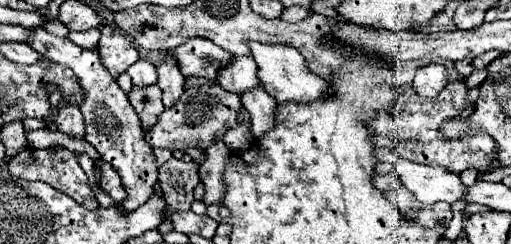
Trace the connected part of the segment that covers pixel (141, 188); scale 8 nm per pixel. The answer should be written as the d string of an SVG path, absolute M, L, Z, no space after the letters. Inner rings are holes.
M44 27L30 29L28 39L24 43L30 45L42 57L46 57L50 61L58 61L60 65L70 67L78 75L80 85L84 87L84 103L82 103L80 111L86 121L86 141L122 177L122 185L128 191L128 197L118 207L124 213L136 211L136 207L146 203L150 199L150 195L154 193L154 185L158 183L158 165L156 165L152 147L148 147L148 143L144 143L140 119L138 119L136 111L132 109L126 93L118 87L118 83L112 79L112 75L108 75L108 71L104 71L96 51L82 49L82 47L70 43L66 37L56 37L52 33L48 33Z

